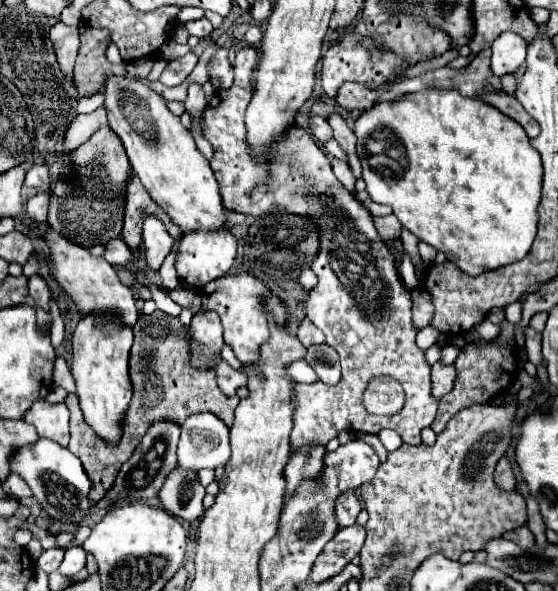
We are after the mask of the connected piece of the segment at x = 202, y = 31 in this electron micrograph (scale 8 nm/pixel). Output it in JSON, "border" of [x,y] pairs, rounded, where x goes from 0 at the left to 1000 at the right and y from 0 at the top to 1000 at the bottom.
{"border":[[[369,29],[351,32],[351,36],[337,36],[337,39],[330,39],[330,46],[337,52],[351,52],[348,59],[355,59],[355,63],[369,63],[369,59],[380,56],[380,39]]]}

